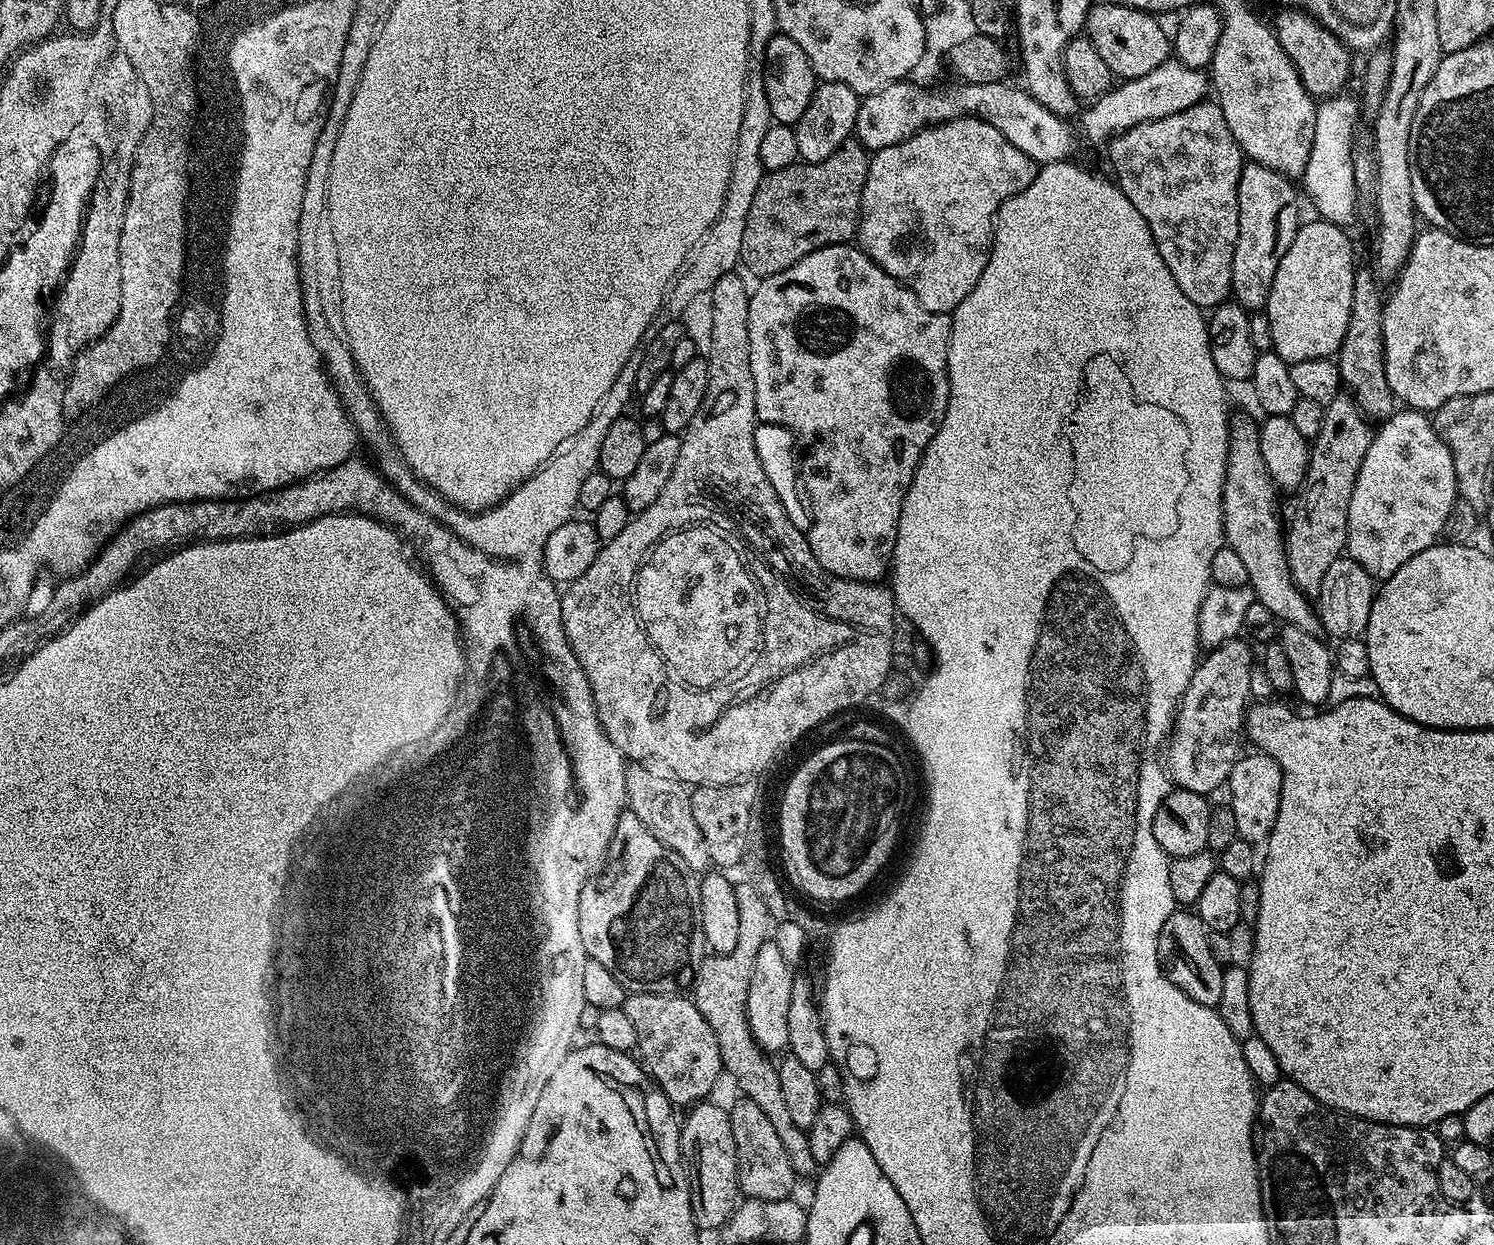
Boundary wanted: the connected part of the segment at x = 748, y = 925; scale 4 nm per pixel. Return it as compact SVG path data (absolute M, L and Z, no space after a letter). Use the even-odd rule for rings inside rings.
M742 882L736 884L736 897L740 903L740 925L738 926L738 946L730 950L730 954L709 955L696 971L696 980L690 989L691 999L696 1001L698 1010L702 1010L702 1018L710 1022L710 1030L714 1030L714 1038L718 1038L718 1050L724 1063L723 1071L732 1075L732 1080L741 1088L743 1099L756 1103L766 1118L774 1125L778 1139L786 1150L786 1158L790 1158L790 1166L797 1177L811 1177L818 1165L814 1154L810 1154L810 1142L807 1131L798 1126L790 1118L782 1085L778 1082L778 1070L773 1057L758 1046L754 1034L750 1030L750 1022L746 1014L746 998L750 990L750 974L754 970L754 958L758 958L758 950L769 943L774 921L762 894L755 883Z

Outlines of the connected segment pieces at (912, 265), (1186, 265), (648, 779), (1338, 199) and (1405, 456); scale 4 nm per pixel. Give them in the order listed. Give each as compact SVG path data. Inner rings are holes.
M964 116L961 120L947 120L945 124L926 127L921 132L914 133L909 140L903 140L889 148L875 149L871 153L866 182L862 186L862 198L860 199L858 247L879 268L886 270L886 274L890 274L899 284L911 290L914 298L918 298L918 302L922 306L926 306L926 310L950 314L966 298L966 294L970 294L970 290L974 290L978 278L982 278L982 270L986 270L986 262L990 258L992 249L992 233L996 215L1000 213L1000 207L1011 196L1016 196L1022 190L1026 190L1026 186L1030 186L1030 182L1034 182L1037 171L1038 165L1035 160L1022 154L1022 150L1018 150L1018 146L1010 146L1010 142L1006 142L1006 138L1002 138L1002 134L998 130L994 130L994 126L981 120L975 120L973 116Z
M1215 102L1196 104L1185 112L1170 114L1170 118L1158 118L1134 125L1133 128L1127 128L1119 135L1112 137L1107 148L1108 160L1112 163L1113 170L1116 171L1115 183L1120 185L1126 198L1130 198L1130 202L1134 202L1138 214L1142 214L1142 218L1146 218L1146 226L1150 226L1150 234L1158 246L1158 254L1162 254L1162 262L1166 262L1166 266L1170 266L1170 274L1174 274L1174 282L1178 282L1182 294L1186 294L1186 298L1190 298L1190 302L1194 302L1202 310L1211 310L1225 303L1232 296L1234 246L1238 242L1238 182L1240 181L1240 172L1246 163L1246 157L1241 152L1234 134L1230 134L1230 126L1226 126L1226 118L1222 114L1219 104Z
M646 766L639 768L642 769L637 773L630 768L626 772L627 807L636 815L638 822L642 822L642 826L646 826L646 830L650 830L650 834L662 842L662 846L674 850L674 854L678 854L678 858L682 858L682 862L686 862L692 872L707 873L712 859L710 850L706 850L702 830L698 830L698 822L694 822L694 810L690 810L692 797L689 789L675 778L666 780L662 776L650 774Z
M1335 94L1330 97L1321 99L1316 106L1316 117L1314 118L1314 142L1312 143L1312 149L1310 150L1310 158L1306 162L1306 170L1302 177L1302 183L1304 188L1308 191L1308 196L1312 199L1312 204L1316 207L1315 215L1322 220L1329 220L1332 224L1338 225L1339 228L1348 230L1351 229L1351 224L1356 220L1356 195L1358 195L1358 189L1356 186L1356 179L1354 178L1354 166L1356 161L1354 159L1354 151L1352 152L1352 135L1356 132L1356 104L1358 108L1358 100L1352 96L1344 96L1345 94Z
M1393 411L1392 415L1375 429L1370 450L1366 450L1366 458L1362 458L1358 478L1354 482L1354 494L1350 498L1348 515L1347 555L1351 556L1354 562L1358 562L1358 566L1362 566L1362 570L1366 570L1366 574L1370 574L1373 581L1388 580L1394 570L1398 570L1398 566L1406 566L1410 558L1414 558L1414 554L1422 554L1422 550L1437 543L1438 537L1444 531L1446 514L1450 514L1450 506L1454 506L1456 499L1458 495L1454 458L1436 432L1435 423L1423 412Z

